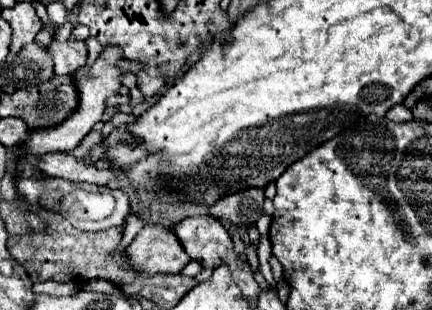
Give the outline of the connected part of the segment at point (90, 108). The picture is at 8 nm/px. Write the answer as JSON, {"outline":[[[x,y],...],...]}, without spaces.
{"outline":[[[106,46],[104,52],[98,56],[98,60],[92,66],[86,66],[86,68],[82,68],[82,70],[78,70],[74,74],[74,82],[78,86],[78,96],[80,96],[78,110],[66,122],[62,122],[56,128],[44,128],[44,130],[32,130],[30,132],[30,138],[28,138],[28,142],[24,142],[22,154],[20,154],[18,162],[16,162],[16,166],[18,166],[18,174],[16,176],[30,176],[30,178],[38,176],[36,170],[32,170],[32,166],[28,166],[28,162],[24,162],[24,154],[40,156],[40,154],[46,154],[46,152],[70,152],[82,142],[82,138],[102,118],[102,112],[106,108],[106,98],[112,96],[112,94],[118,94],[118,88],[122,86],[120,84],[122,70],[118,68],[120,60],[122,60],[122,56],[116,50],[116,46]]]}

